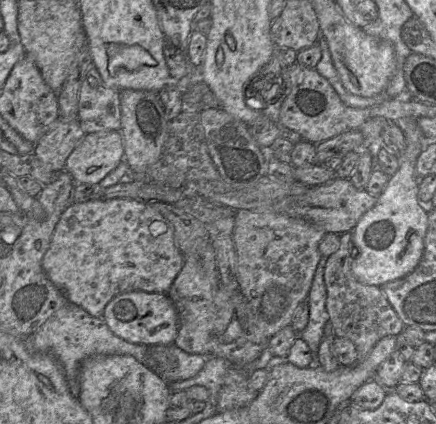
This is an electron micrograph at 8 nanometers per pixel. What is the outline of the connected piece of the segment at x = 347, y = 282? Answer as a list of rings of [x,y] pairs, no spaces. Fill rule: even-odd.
[[[345,232],[340,235],[338,250],[327,258],[324,281],[327,291],[326,307],[335,333],[338,337],[347,338],[354,343],[358,353],[357,362],[360,362],[368,356],[380,339],[389,335],[397,336],[402,333],[405,325],[387,300],[381,287],[363,284],[354,277],[351,270],[351,252],[353,246],[352,232]]]

